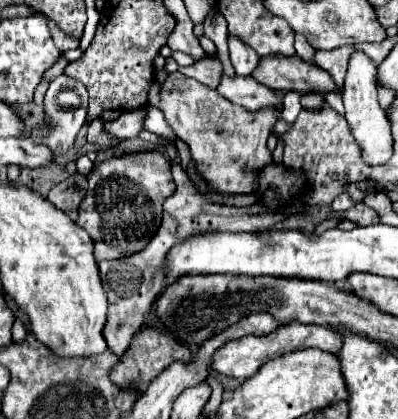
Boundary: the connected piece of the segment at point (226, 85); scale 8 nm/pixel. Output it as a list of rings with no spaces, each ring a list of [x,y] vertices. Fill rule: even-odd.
[[[221,74],[217,92],[229,102],[243,106],[245,110],[259,110],[267,106],[281,106],[281,98],[271,88],[265,88],[251,76],[227,76]]]

